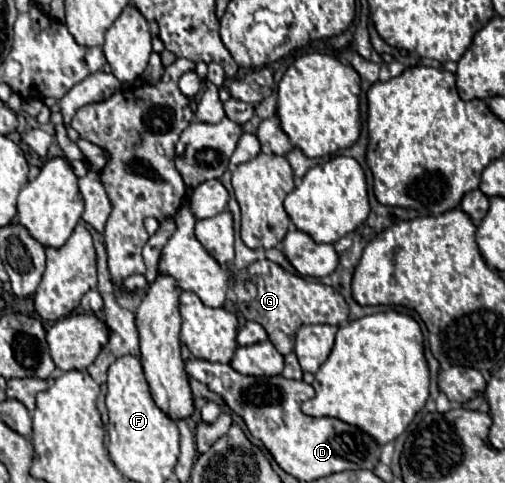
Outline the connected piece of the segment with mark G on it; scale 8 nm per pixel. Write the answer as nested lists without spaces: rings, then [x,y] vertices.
[[[267,259],[255,261],[245,269],[237,271],[233,275],[231,295],[233,303],[239,307],[245,319],[263,325],[269,335],[269,341],[281,355],[289,355],[293,351],[293,339],[301,325],[327,323],[341,327],[343,323],[347,323],[349,315],[349,307],[339,291],[323,283],[311,283],[299,275],[291,275]]]

